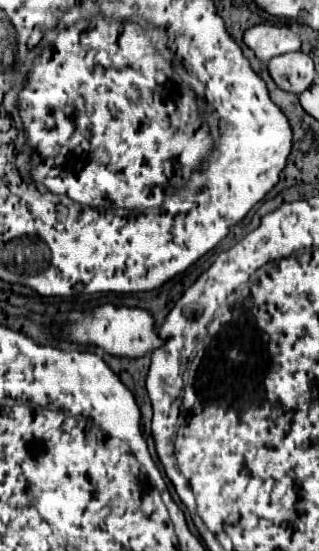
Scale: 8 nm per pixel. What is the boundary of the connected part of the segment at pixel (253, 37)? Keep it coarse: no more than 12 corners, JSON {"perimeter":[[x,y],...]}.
{"perimeter":[[249,27],[243,41],[263,63],[301,49],[289,27]]}

